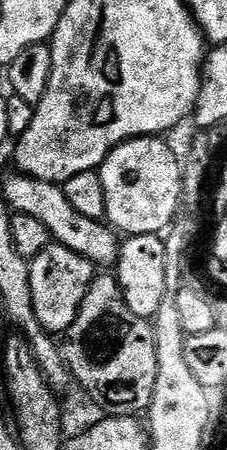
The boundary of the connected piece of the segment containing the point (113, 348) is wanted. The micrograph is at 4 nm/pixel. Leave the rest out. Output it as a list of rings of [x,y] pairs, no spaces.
[[[112,272],[102,273],[102,277],[94,276],[75,323],[63,334],[63,356],[72,380],[106,415],[137,417],[148,410],[151,395],[155,395],[155,375],[159,372],[153,322],[127,307],[127,299],[123,299],[123,291]]]

